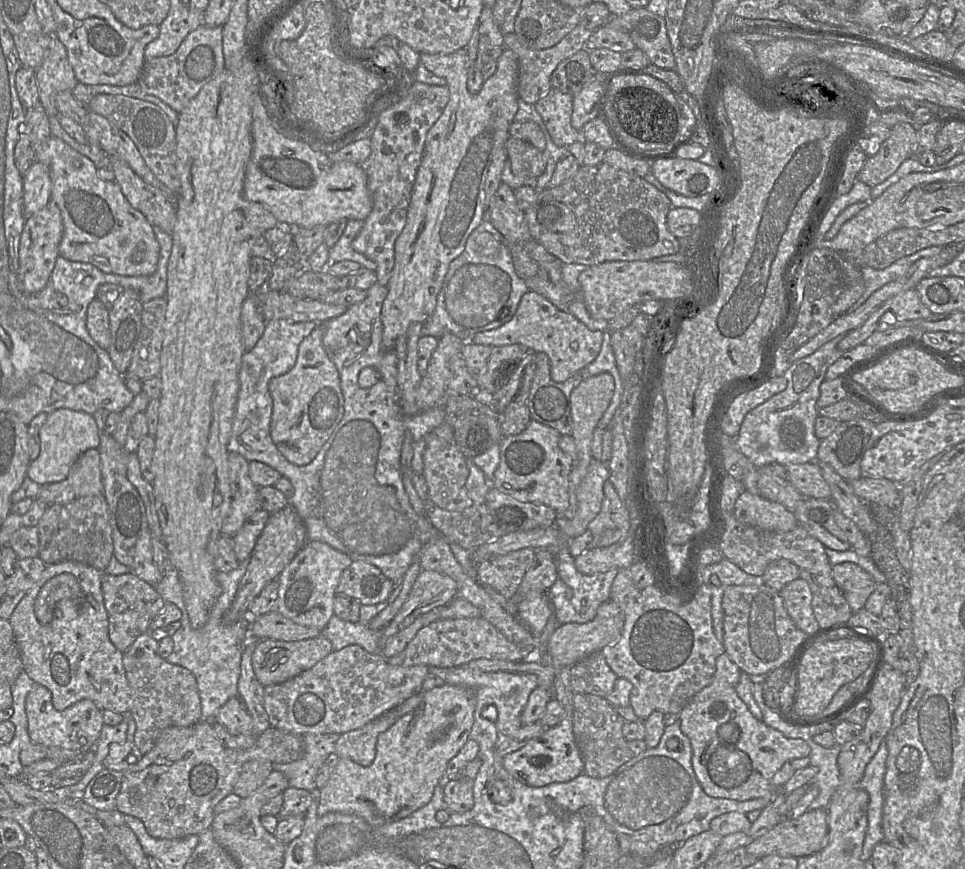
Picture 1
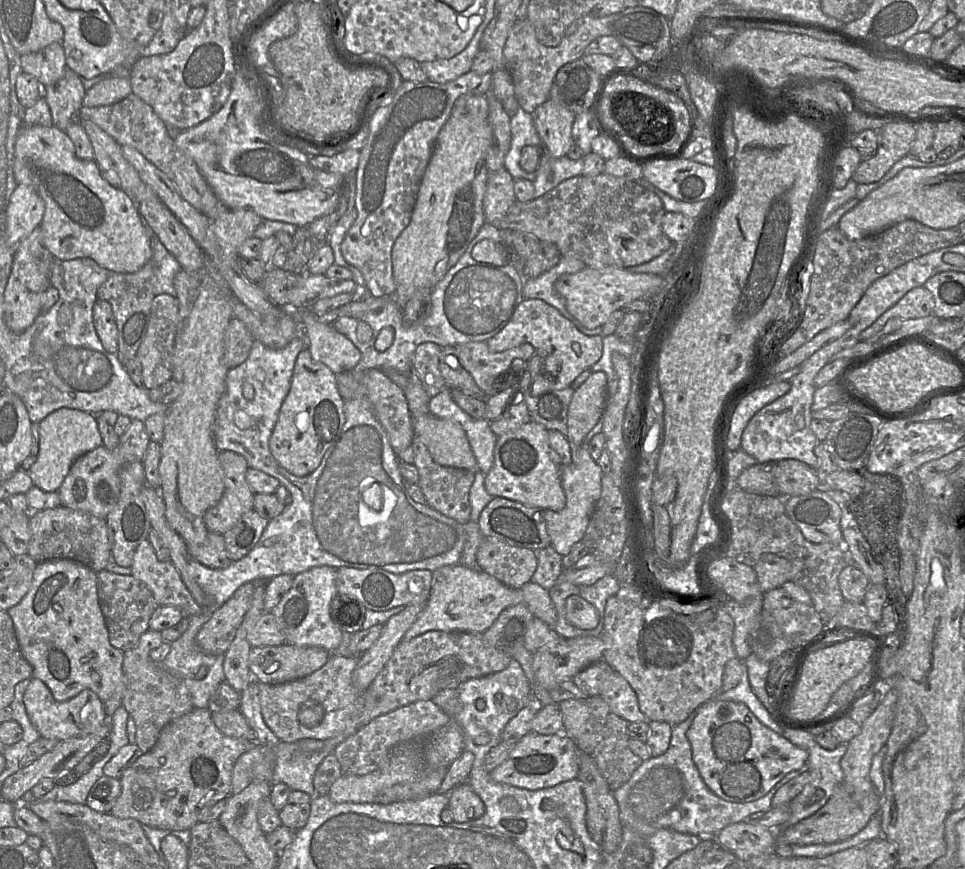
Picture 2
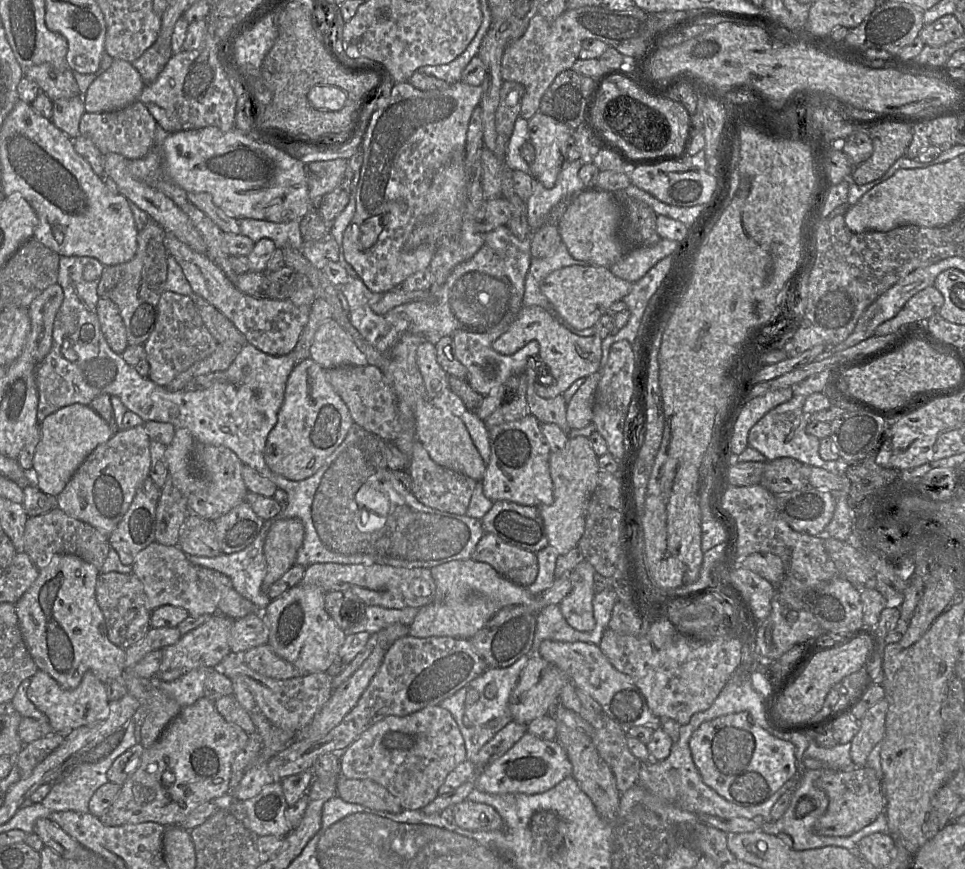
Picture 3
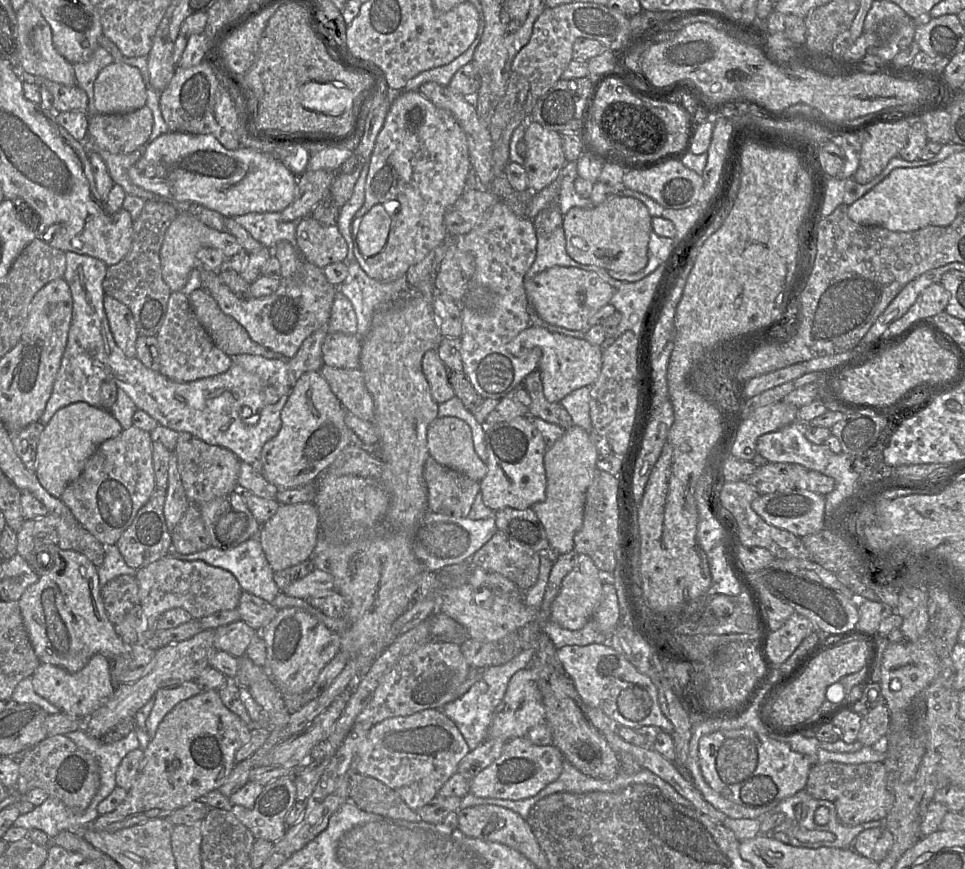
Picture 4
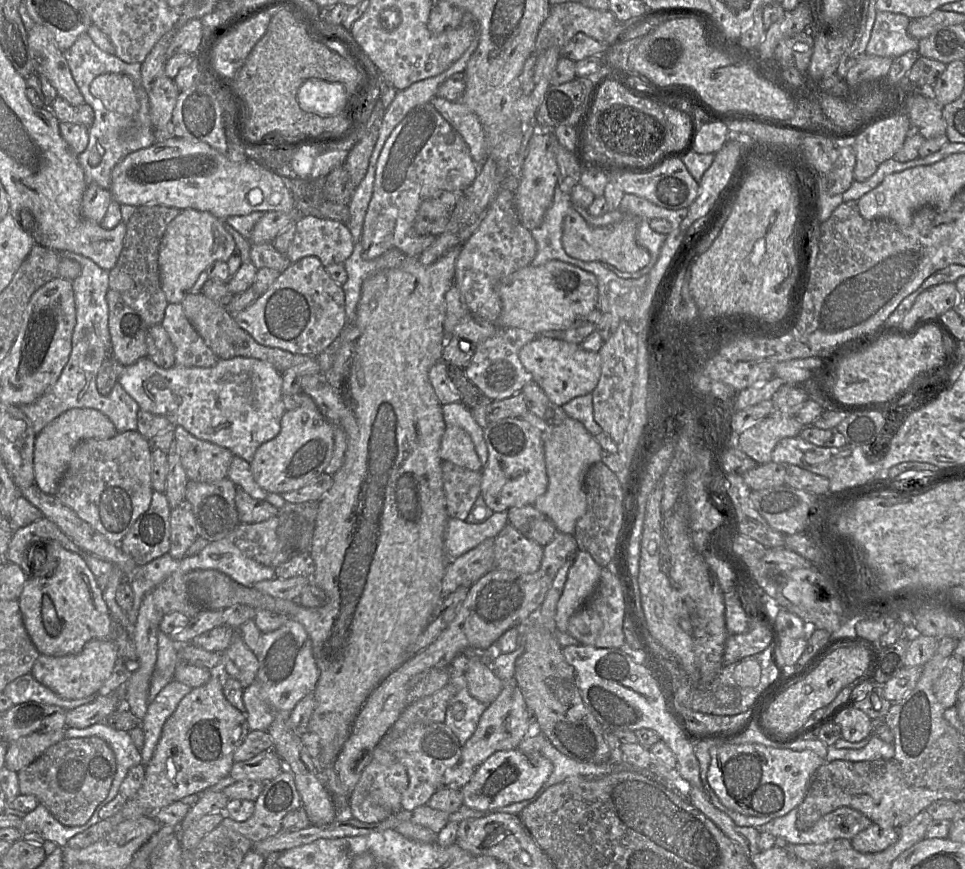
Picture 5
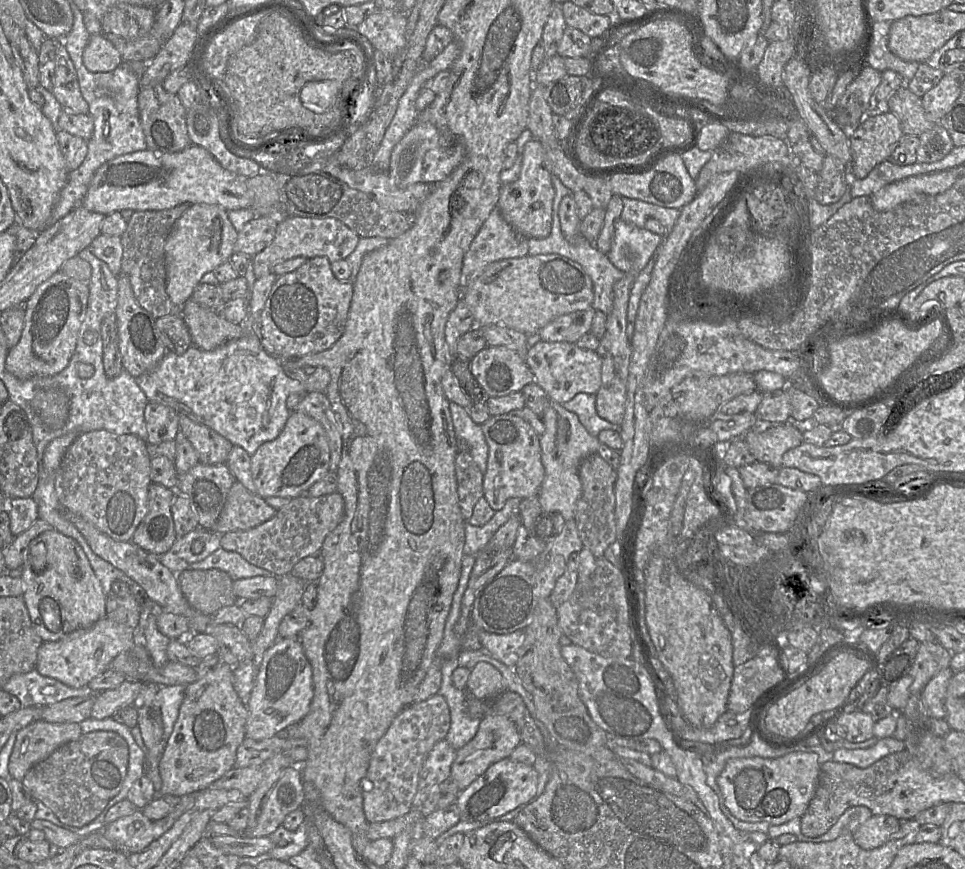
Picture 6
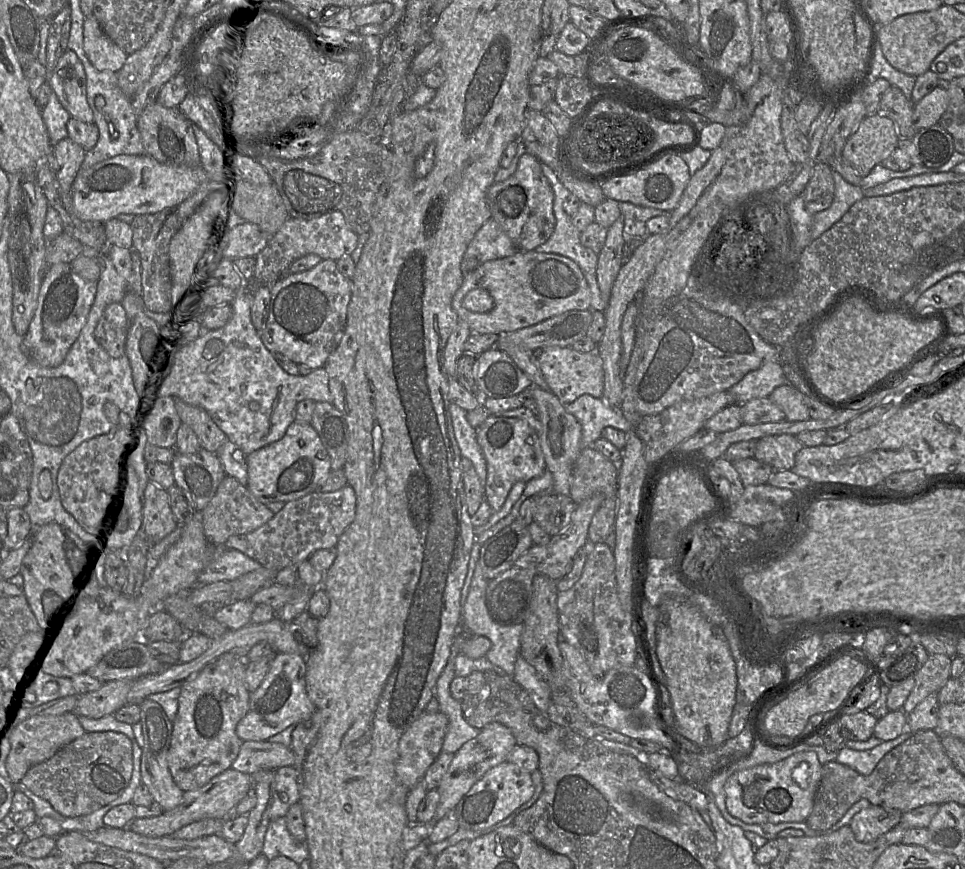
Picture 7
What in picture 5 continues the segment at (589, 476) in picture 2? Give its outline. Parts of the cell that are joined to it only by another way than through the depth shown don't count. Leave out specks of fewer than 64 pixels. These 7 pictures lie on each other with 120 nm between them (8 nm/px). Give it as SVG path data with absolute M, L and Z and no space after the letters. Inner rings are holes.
M571 417L554 425L550 438L544 442L548 486L533 506L554 523L557 532L574 534L576 522L584 514L587 505L584 478L588 469L601 461L601 452L602 448L595 436L580 421Z

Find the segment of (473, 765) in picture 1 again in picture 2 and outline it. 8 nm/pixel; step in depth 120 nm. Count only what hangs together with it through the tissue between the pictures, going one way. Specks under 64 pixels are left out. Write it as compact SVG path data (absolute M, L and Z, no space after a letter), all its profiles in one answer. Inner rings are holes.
M465 781L450 791L448 809L455 822L468 822L480 818L485 805L478 794Z

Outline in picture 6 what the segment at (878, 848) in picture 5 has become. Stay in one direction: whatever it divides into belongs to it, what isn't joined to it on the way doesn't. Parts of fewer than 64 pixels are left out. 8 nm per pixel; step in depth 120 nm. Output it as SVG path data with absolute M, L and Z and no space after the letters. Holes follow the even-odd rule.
M873 815L854 832L855 843L865 850L882 846L900 828L901 821L890 815Z

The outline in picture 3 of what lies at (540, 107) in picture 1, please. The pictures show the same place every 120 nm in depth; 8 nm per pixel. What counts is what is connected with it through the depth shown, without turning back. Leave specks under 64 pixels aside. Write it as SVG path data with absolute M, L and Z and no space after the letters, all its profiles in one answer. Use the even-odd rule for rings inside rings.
M540 111L528 120L528 130L535 149L529 173L545 188L551 188L567 161L568 140L574 130Z

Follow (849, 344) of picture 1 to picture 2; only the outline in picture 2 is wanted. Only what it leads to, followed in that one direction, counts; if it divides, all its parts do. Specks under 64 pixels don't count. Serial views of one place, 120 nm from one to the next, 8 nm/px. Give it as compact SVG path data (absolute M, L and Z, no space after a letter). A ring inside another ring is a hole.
M924 286L908 291L894 306L883 313L872 325L859 336L859 341L867 341L883 329L891 318L908 320L933 314L935 301L932 293Z

